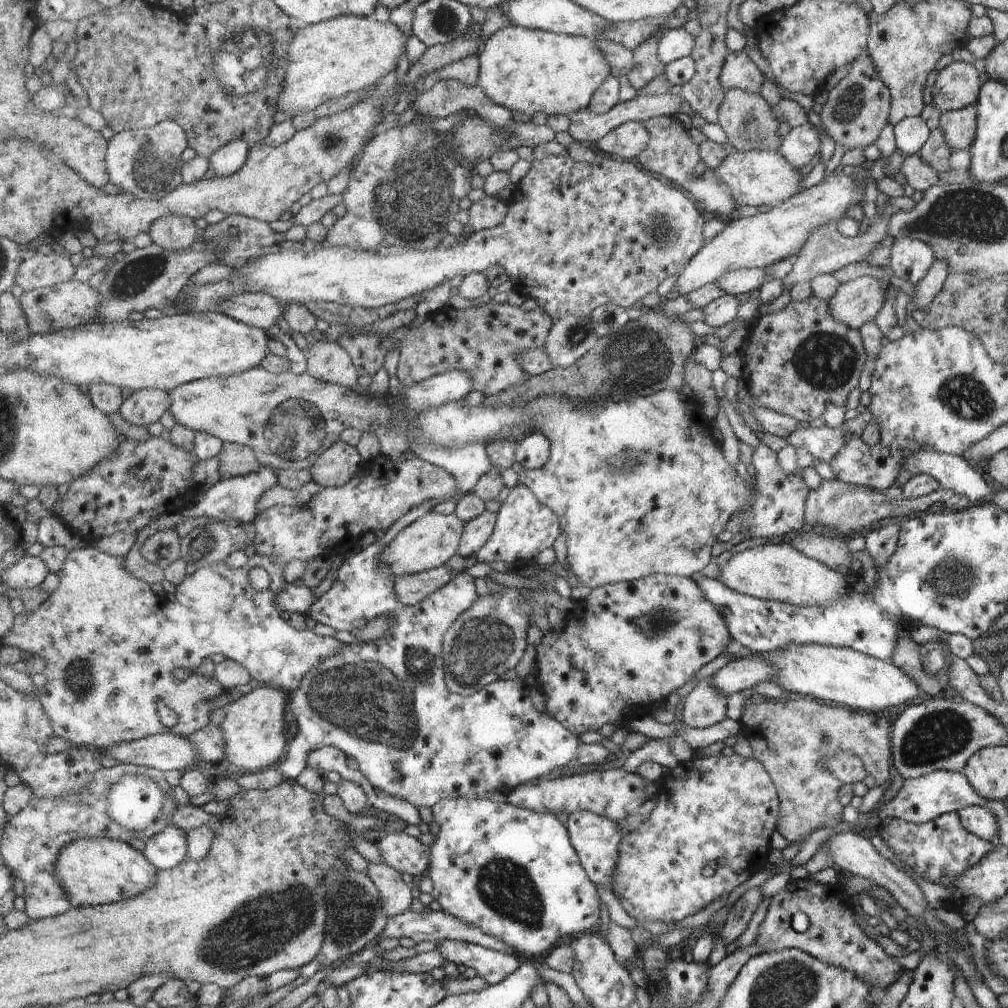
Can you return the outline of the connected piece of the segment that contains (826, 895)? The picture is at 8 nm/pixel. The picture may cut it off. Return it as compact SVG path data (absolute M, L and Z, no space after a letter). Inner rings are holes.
M790 879L784 890L776 892L768 903L765 918L759 924L754 938L761 953L781 949L799 949L829 966L837 966L853 972L859 980L867 982L877 991L883 991L894 983L903 970L887 955L881 946L867 938L853 919L850 898L839 884L823 885L807 879ZM801 912L808 918L808 927L798 933L791 929L791 916Z

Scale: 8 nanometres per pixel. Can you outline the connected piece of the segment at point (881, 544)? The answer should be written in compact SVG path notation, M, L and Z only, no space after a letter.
M887 524L887 526L881 526L877 530L871 529L865 534L864 548L871 556L876 570L883 568L885 562L889 560L889 556L893 554L897 535L897 524Z

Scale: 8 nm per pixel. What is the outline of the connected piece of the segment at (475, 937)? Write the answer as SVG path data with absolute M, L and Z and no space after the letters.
M445 910L439 911L428 911L415 913L413 911L407 911L403 914L399 914L399 916L395 916L395 918L388 918L387 926L385 930L381 932L381 936L379 936L376 943L383 938L411 938L416 944L421 944L421 942L440 942L443 941L461 941L466 943L473 943L483 946L483 948L488 948L489 950L505 950L505 952L514 951L507 942L503 942L503 940L499 940L499 938L495 938L495 936L491 936L489 934L485 934L479 926L471 926L471 924L467 924L467 922L463 922L463 920L459 920L459 918L455 918L453 914L449 914L449 912L445 912Z

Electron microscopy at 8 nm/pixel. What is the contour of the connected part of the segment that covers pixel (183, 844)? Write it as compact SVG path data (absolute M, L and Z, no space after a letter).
M168 825L144 841L141 854L160 870L175 868L189 858L187 834L178 826Z

